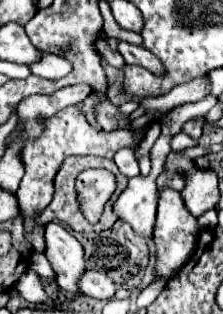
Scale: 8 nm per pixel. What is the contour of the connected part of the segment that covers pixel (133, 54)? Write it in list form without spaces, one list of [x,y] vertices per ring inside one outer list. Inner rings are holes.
[[[120,40],[120,42],[118,42],[118,52],[124,56],[126,64],[140,64],[140,66],[148,68],[148,70],[154,72],[154,74],[164,72],[160,60],[158,60],[156,56],[152,56],[152,52],[148,52],[148,50],[142,48],[142,46],[136,46],[136,44],[130,44],[130,42]]]

